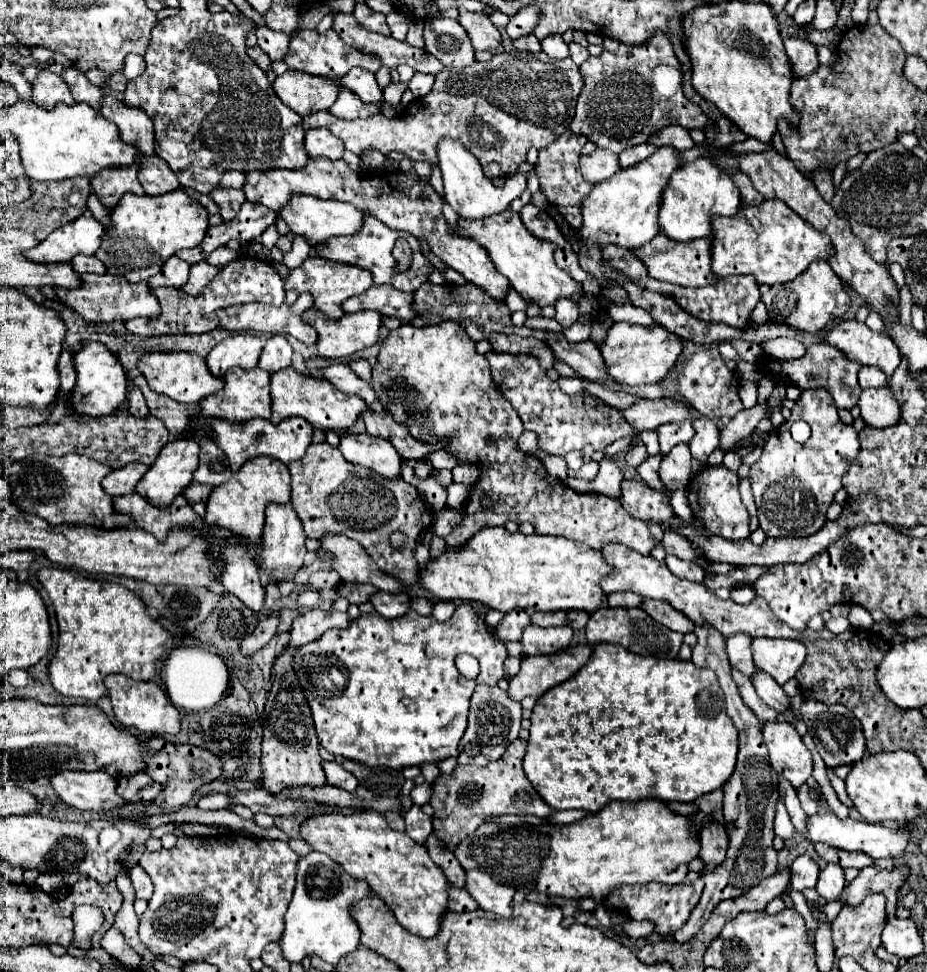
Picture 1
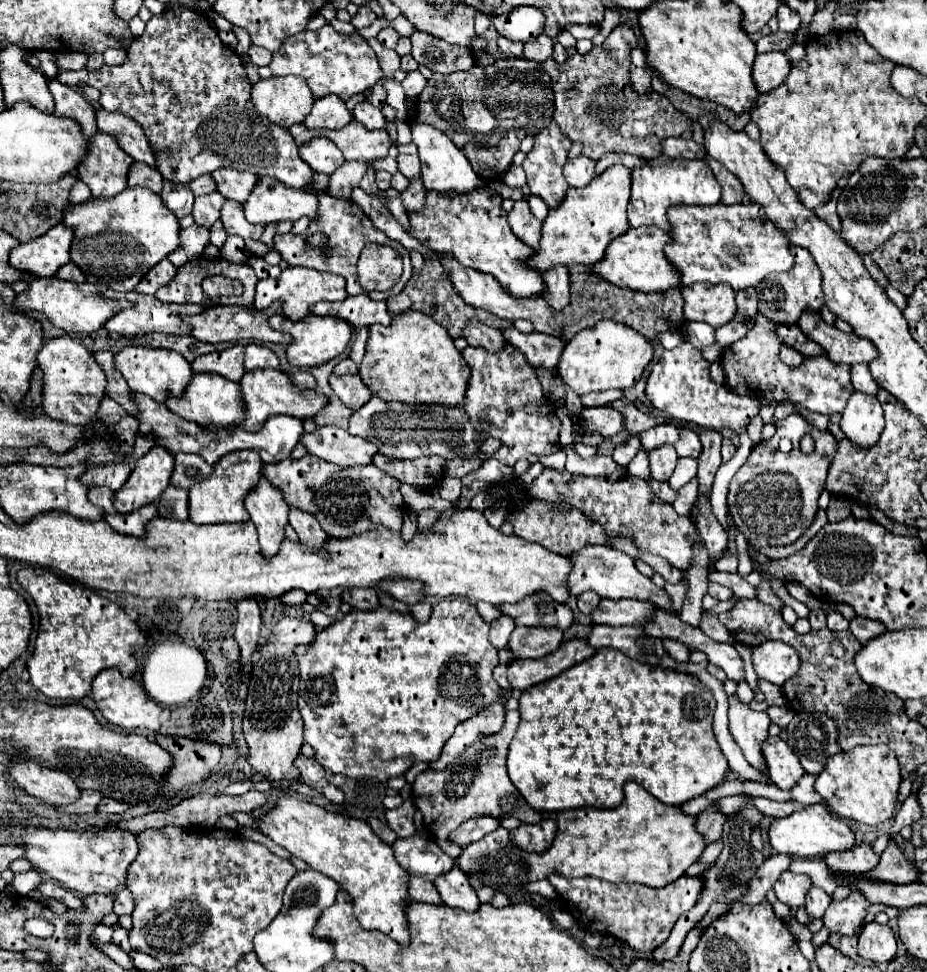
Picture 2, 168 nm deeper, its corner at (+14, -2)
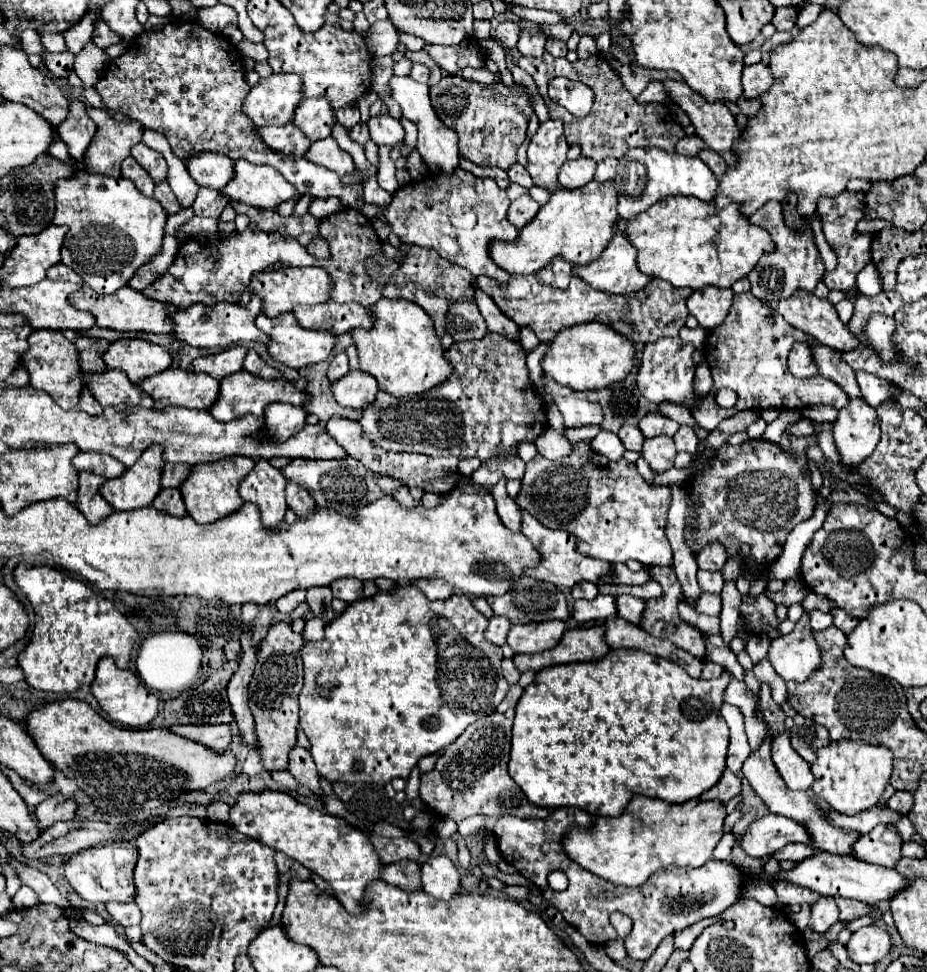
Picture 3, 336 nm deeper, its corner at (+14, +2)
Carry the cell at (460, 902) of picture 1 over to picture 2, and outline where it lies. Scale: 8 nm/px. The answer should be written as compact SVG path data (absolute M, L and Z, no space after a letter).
M409 877L409 899L441 905L441 897L439 897L435 885L423 877Z

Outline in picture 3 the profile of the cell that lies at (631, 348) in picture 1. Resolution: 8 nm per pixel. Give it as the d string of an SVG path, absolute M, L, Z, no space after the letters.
M593 321L585 325L573 325L557 333L541 365L545 375L553 377L561 385L571 387L573 391L597 391L625 381L635 367L635 353L635 345L627 337L621 337L621 333L609 329L609 325Z

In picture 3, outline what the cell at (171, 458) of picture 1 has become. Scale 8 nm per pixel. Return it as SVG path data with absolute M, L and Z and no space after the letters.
M151 445L143 451L133 467L129 467L121 477L109 479L101 487L101 495L117 511L131 511L139 507L149 507L157 493L161 491L163 473L163 451L161 445Z

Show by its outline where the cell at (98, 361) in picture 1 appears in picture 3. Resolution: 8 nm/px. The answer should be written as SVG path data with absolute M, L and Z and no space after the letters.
M39 329L39 331L31 333L29 349L25 355L27 357L23 359L23 367L27 367L27 371L31 375L31 385L35 389L49 393L59 407L79 409L79 399L81 399L81 391L85 387L85 381L83 381L83 371L79 367L77 347L57 331Z

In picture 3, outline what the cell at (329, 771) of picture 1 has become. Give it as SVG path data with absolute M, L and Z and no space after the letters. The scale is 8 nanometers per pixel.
M295 747L291 753L289 753L289 767L287 771L297 779L297 783L301 785L307 785L315 795L323 797L323 791L321 791L321 777L317 773L317 767L315 767L315 761L309 753L309 749L303 749L303 747Z

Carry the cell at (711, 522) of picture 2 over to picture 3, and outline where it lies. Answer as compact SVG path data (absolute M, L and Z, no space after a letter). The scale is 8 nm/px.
M711 541L697 553L697 565L703 571L721 571L725 561L727 561L727 549L721 541Z

